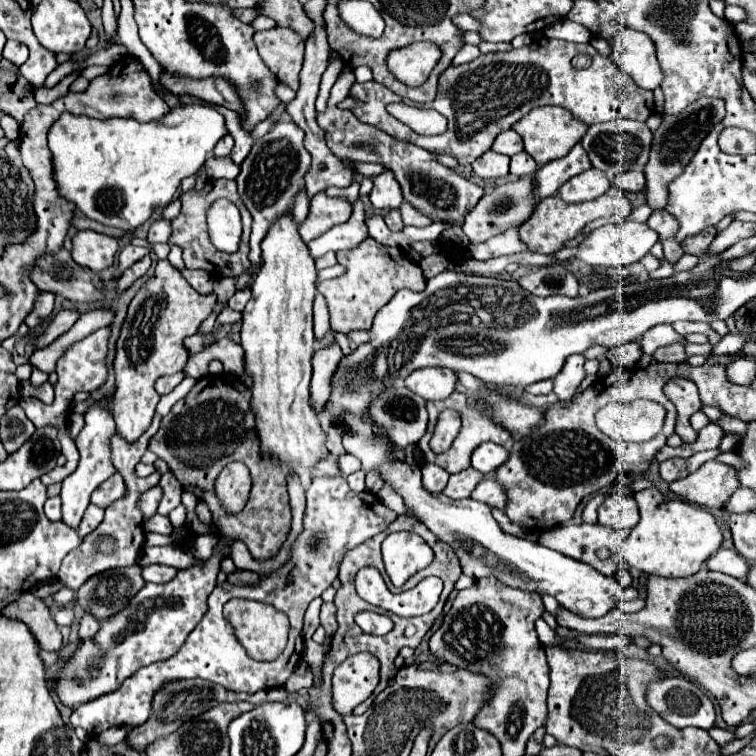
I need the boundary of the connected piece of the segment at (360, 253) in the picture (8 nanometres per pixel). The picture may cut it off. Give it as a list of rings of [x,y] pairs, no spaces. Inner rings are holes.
[[[365,238],[353,250],[337,252],[337,262],[345,266],[345,274],[317,284],[317,290],[327,300],[331,328],[343,334],[349,330],[369,330],[375,312],[383,308],[397,290],[407,288],[413,292],[421,292],[425,288],[423,270],[419,270],[417,262],[409,260],[405,254],[401,254],[401,258],[393,258],[391,248],[379,244],[373,238]]]

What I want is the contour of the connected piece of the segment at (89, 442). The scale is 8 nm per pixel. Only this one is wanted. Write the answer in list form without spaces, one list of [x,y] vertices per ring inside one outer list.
[[[113,394],[103,396],[101,400],[93,402],[93,406],[87,410],[85,414],[85,426],[81,430],[81,434],[77,436],[75,444],[79,450],[79,466],[77,470],[67,476],[63,480],[63,488],[61,488],[61,500],[63,500],[63,522],[71,528],[77,528],[81,522],[81,516],[85,512],[85,508],[89,506],[89,498],[93,494],[93,490],[105,482],[107,478],[111,478],[115,472],[115,466],[111,462],[111,436],[117,432],[115,430],[115,418],[111,418],[111,400]]]

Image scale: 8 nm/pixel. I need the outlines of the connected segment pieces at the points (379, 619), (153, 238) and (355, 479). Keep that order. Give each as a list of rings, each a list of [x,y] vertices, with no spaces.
[[[359,612],[355,616],[355,622],[359,624],[363,632],[375,634],[375,636],[385,636],[393,628],[391,618],[385,614],[377,614],[377,612]]]
[[[165,218],[155,220],[149,228],[147,240],[149,242],[167,242],[169,238],[171,238],[171,220],[165,220]]]
[[[359,470],[359,472],[351,474],[351,476],[347,476],[347,482],[349,482],[353,492],[363,492],[365,490],[365,472]]]

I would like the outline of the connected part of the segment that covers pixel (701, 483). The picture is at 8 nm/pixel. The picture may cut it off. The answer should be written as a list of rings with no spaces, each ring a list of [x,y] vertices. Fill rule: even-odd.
[[[709,460],[687,478],[669,484],[671,492],[707,508],[721,508],[739,488],[737,472],[721,462]]]

